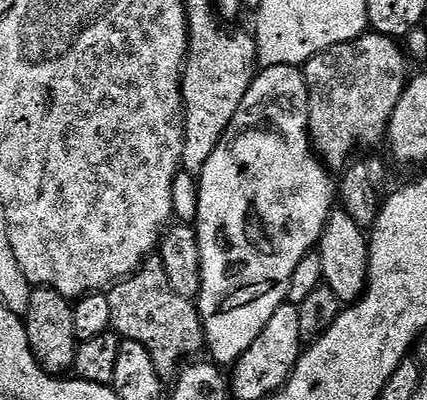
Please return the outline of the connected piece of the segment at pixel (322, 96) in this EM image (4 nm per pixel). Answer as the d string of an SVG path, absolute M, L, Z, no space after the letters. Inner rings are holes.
M368 31L362 33L356 41L341 43L321 51L307 64L302 66L303 77L307 81L309 99L309 132L311 143L319 158L328 170L342 171L347 168L355 153L355 141L359 145L375 145L387 135L387 124L407 86L409 72L407 61L399 50L400 42L384 33Z

